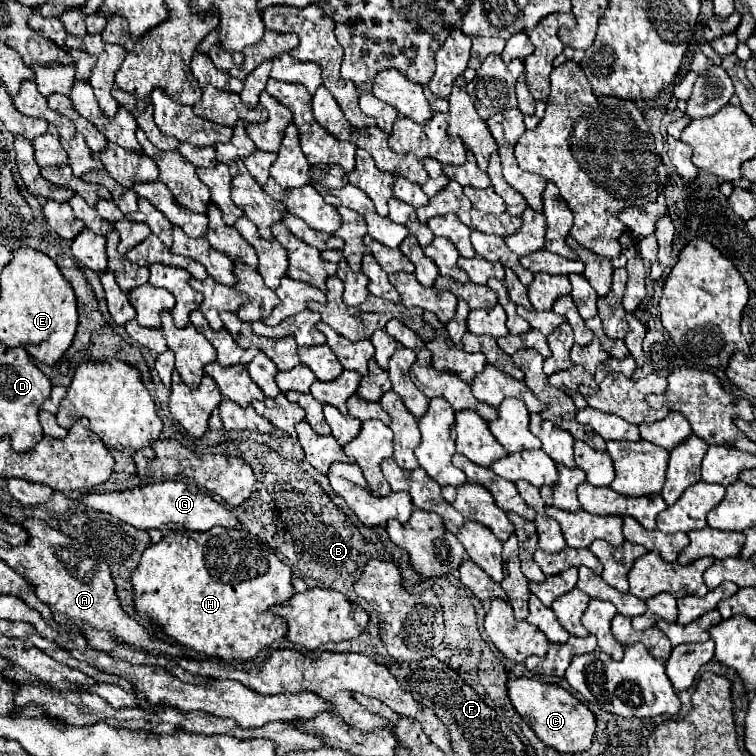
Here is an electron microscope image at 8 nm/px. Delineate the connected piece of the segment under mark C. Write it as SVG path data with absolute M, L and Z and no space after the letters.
M514 678L514 680L508 680L506 686L508 686L508 696L512 706L526 720L526 724L532 726L532 730L544 744L564 754L574 754L590 748L594 728L596 728L594 714L562 686L544 684L530 678Z

